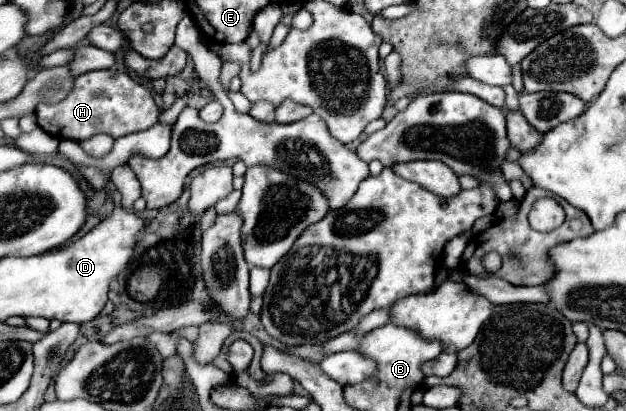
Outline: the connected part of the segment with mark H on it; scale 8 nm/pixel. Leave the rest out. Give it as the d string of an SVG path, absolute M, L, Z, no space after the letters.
M115 69L107 71L91 71L83 73L75 79L69 95L53 105L41 103L35 109L37 125L57 139L73 139L85 141L97 133L107 133L113 139L145 131L159 121L161 109L155 105L147 87L135 83L127 73L119 73Z

